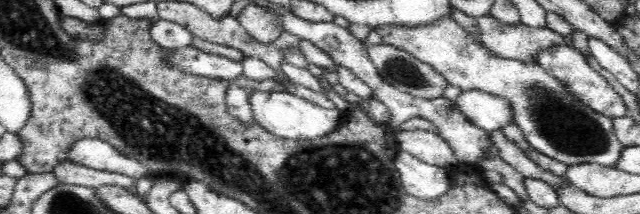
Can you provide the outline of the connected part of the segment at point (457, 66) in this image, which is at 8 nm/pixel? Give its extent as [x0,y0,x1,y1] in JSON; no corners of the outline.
[373,16,624,167]

